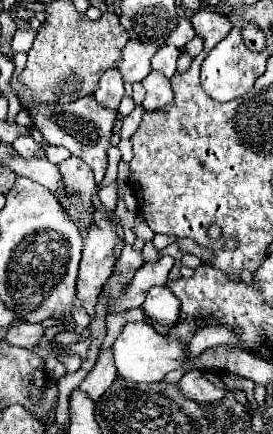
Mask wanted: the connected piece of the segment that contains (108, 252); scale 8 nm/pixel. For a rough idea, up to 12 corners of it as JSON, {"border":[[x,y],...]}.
{"border":[[105,206],[85,238],[77,298],[95,316],[113,274],[121,220]]}

